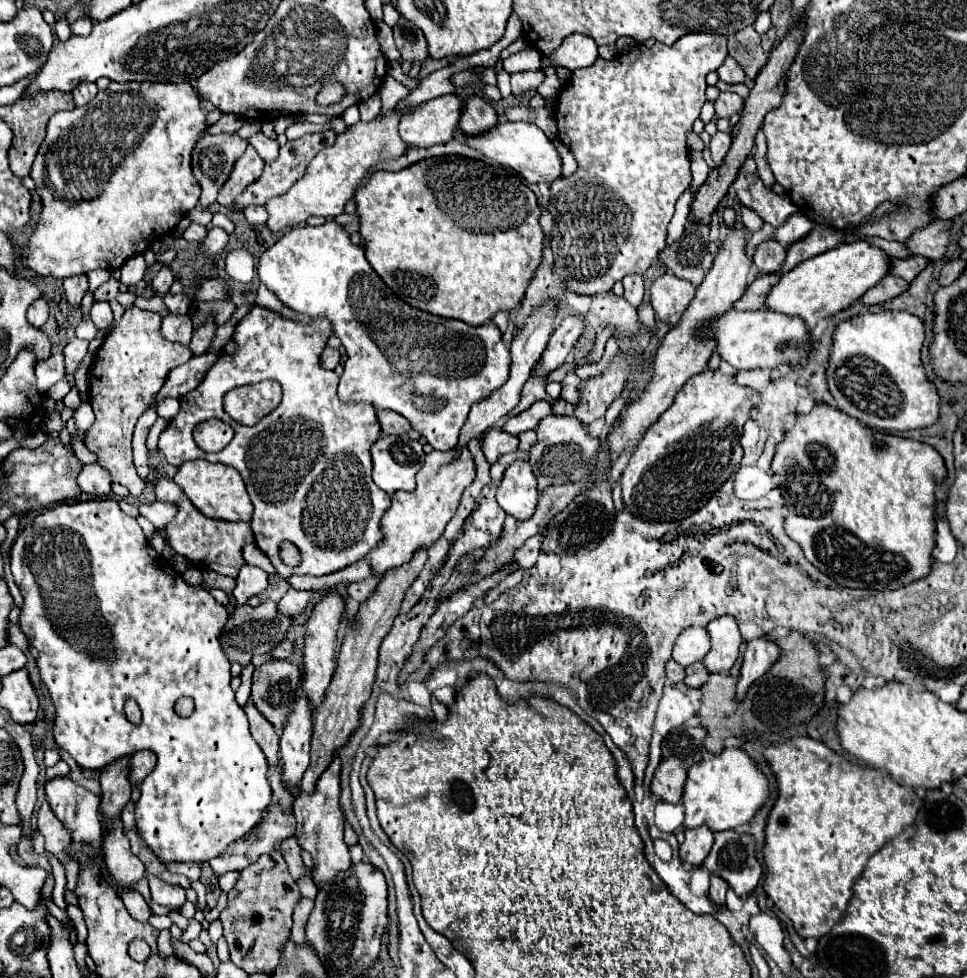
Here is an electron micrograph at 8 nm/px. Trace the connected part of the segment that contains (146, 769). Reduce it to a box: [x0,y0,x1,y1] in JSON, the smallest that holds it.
[130,750,156,784]

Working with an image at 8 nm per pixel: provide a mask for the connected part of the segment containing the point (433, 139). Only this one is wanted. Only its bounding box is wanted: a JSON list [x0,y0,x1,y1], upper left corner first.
[400,94,464,146]

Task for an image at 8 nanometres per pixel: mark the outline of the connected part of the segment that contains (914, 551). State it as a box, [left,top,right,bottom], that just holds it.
[772,404,948,590]

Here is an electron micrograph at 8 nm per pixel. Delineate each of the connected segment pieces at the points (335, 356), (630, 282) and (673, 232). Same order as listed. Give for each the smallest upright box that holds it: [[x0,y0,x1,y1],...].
[[320,348,340,370],[622,274,644,306],[667,190,692,245]]

